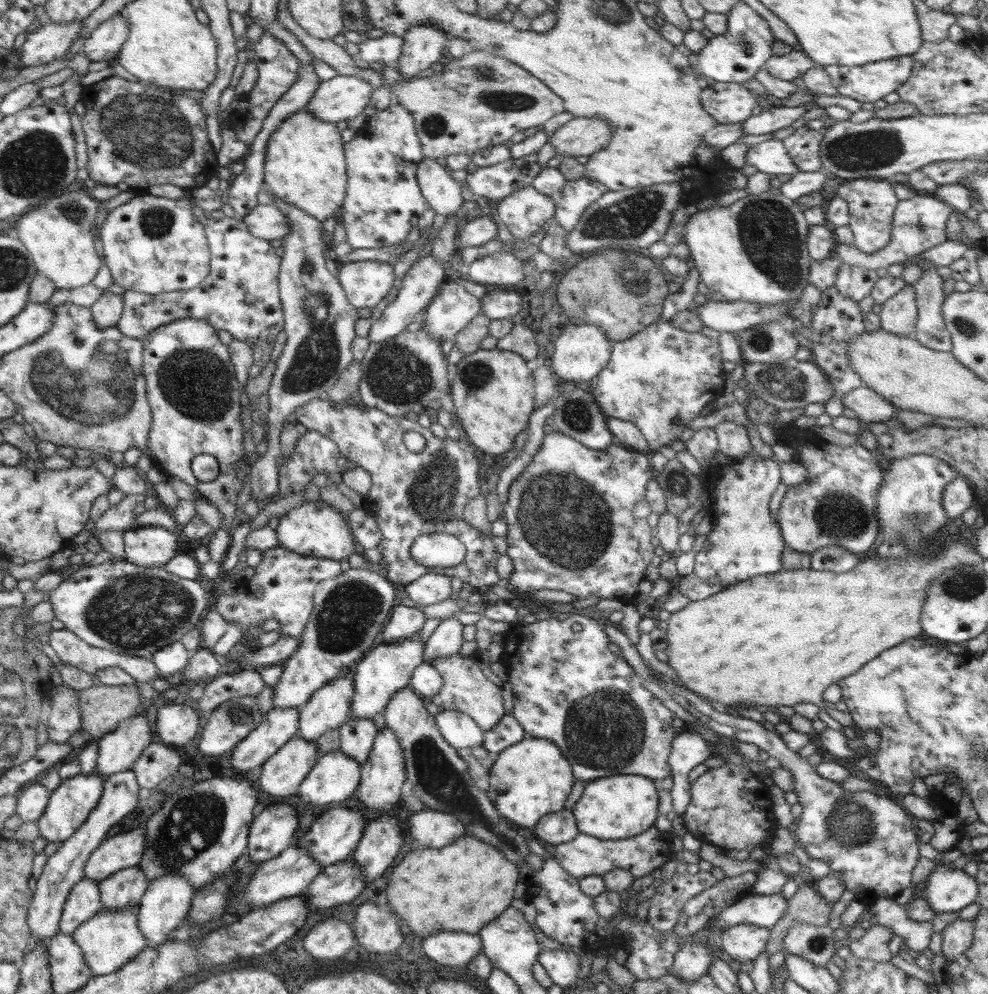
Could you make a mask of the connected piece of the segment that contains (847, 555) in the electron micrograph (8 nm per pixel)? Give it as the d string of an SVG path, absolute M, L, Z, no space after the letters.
M832 545L819 548L811 554L810 568L830 572L850 572L858 566L861 556Z

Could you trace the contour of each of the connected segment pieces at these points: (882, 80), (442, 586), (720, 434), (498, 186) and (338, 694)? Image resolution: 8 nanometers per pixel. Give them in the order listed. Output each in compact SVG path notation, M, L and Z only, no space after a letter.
M900 56L876 63L867 63L862 66L823 66L834 88L844 96L850 96L860 102L876 102L890 92L894 92L904 84L912 72L913 59L911 56Z
M428 572L405 585L408 598L418 607L426 607L439 604L452 598L454 591L450 584L450 577L446 575Z
M722 421L713 429L718 439L719 450L724 455L733 457L737 461L754 454L748 431L743 425L732 421Z
M511 156L498 164L478 167L467 174L465 183L474 196L498 202L518 188L532 184L541 170L538 163L528 164L524 159Z
M350 670L346 677L336 676L298 707L298 738L314 743L327 730L339 729L349 719L354 674Z

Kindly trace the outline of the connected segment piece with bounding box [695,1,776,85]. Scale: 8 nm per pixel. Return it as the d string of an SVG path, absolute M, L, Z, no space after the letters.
M739 1L726 16L727 31L709 40L697 55L695 66L704 78L742 85L752 80L758 69L773 56L772 44L776 38L771 34L766 22L742 1Z

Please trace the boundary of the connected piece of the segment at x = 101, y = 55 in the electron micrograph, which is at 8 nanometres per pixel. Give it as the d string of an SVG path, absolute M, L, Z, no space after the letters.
M112 16L91 32L86 40L83 54L90 62L115 61L120 48L128 37L127 23L122 16Z

